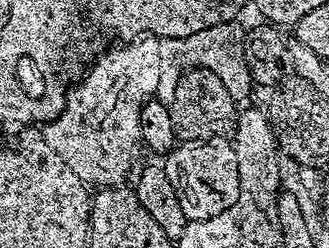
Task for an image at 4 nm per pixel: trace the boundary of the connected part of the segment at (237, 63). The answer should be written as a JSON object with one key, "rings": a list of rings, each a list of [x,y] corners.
{"rings":[[[228,22],[209,26],[205,30],[197,30],[197,34],[177,36],[162,41],[159,49],[159,73],[157,74],[157,90],[154,99],[162,104],[170,105],[173,90],[177,90],[177,82],[189,68],[204,68],[217,74],[225,86],[231,99],[242,102],[253,90],[249,69],[245,66],[245,55],[242,49],[244,29],[238,28],[238,23]]]}

